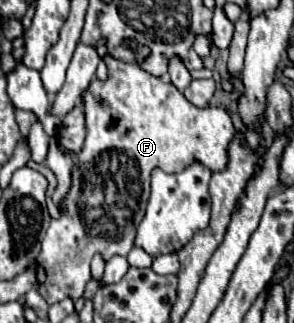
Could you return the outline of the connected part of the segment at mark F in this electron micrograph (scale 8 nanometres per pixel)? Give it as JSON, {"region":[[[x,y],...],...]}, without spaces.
{"region":[[[125,40],[123,44],[135,52],[135,62],[123,62],[107,54],[105,64],[109,78],[91,80],[91,84],[83,92],[87,136],[81,152],[77,154],[79,164],[73,168],[71,188],[63,198],[61,216],[57,220],[51,220],[51,226],[43,240],[43,248],[33,264],[37,274],[37,290],[47,304],[55,304],[65,298],[77,302],[83,296],[83,290],[91,280],[89,264],[95,254],[101,254],[103,260],[129,254],[135,242],[137,228],[145,218],[145,208],[151,194],[151,172],[155,168],[173,174],[185,170],[193,160],[199,160],[201,164],[217,172],[227,164],[227,144],[235,136],[229,114],[223,108],[213,106],[197,108],[169,80],[143,70],[141,62],[151,54],[147,46],[137,44],[135,40]]]}

